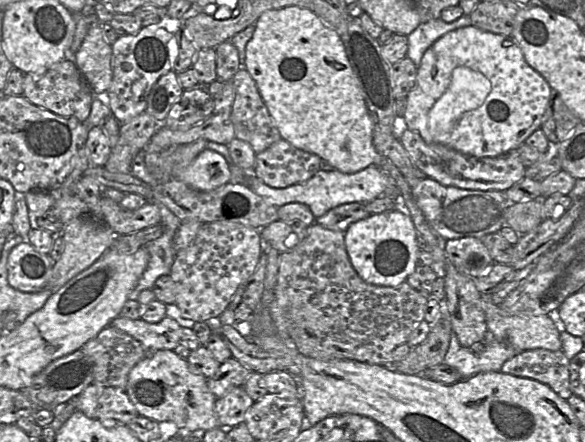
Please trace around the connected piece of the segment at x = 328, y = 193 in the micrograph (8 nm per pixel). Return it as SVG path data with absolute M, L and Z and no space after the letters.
M370 165L356 173L346 174L339 170L318 171L305 182L286 188L273 188L265 184L257 176L246 177L246 184L252 191L260 195L266 202L280 207L288 203L298 202L309 206L315 218L319 218L329 210L346 203L368 203L378 197L388 186L395 185L395 180L376 165Z

